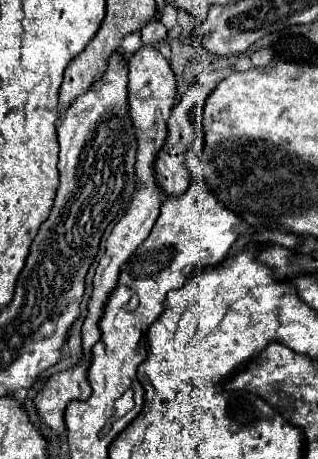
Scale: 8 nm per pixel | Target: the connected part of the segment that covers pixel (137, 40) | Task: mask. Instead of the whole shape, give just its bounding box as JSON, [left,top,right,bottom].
[121,32,141,58]

